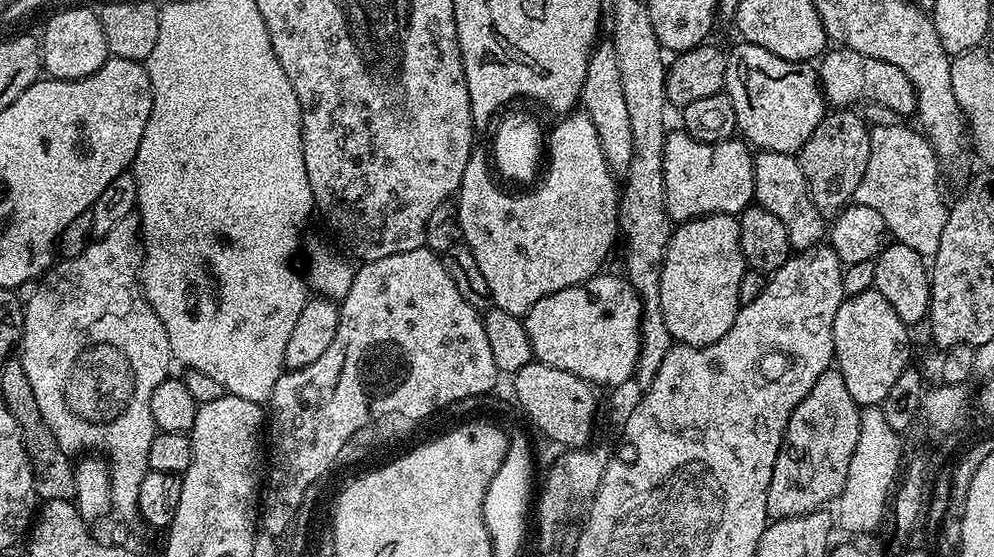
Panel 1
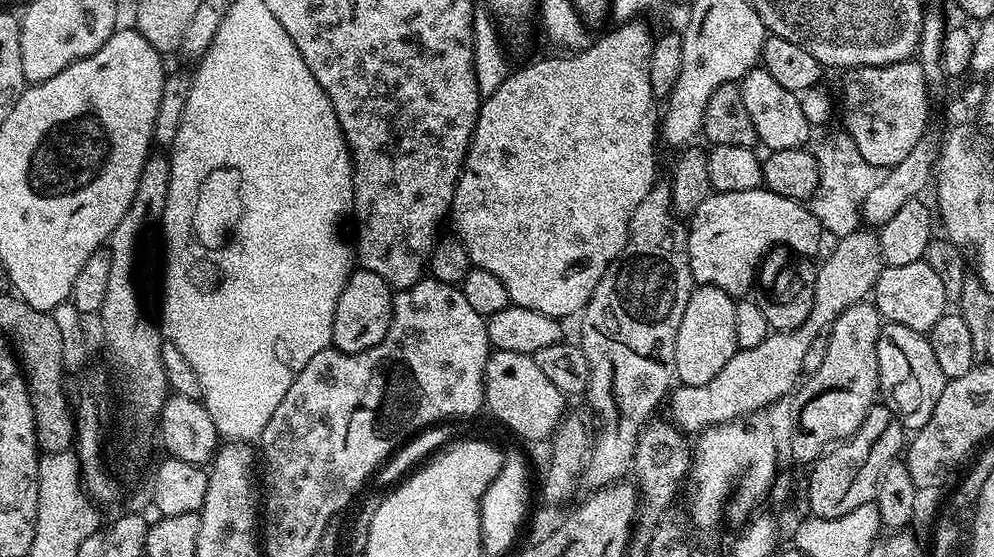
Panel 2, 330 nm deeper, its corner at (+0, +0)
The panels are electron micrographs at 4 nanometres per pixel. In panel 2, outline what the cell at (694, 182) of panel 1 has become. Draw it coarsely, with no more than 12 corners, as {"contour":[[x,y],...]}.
{"contour":[[713,191],[690,218],[697,285],[739,297],[775,244],[815,257],[807,203]]}

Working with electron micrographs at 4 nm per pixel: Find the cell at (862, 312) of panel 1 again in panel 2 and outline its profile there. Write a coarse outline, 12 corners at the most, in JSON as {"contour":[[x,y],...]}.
{"contour":[[885,323],[879,395],[905,430],[926,426],[946,383],[927,335]]}

